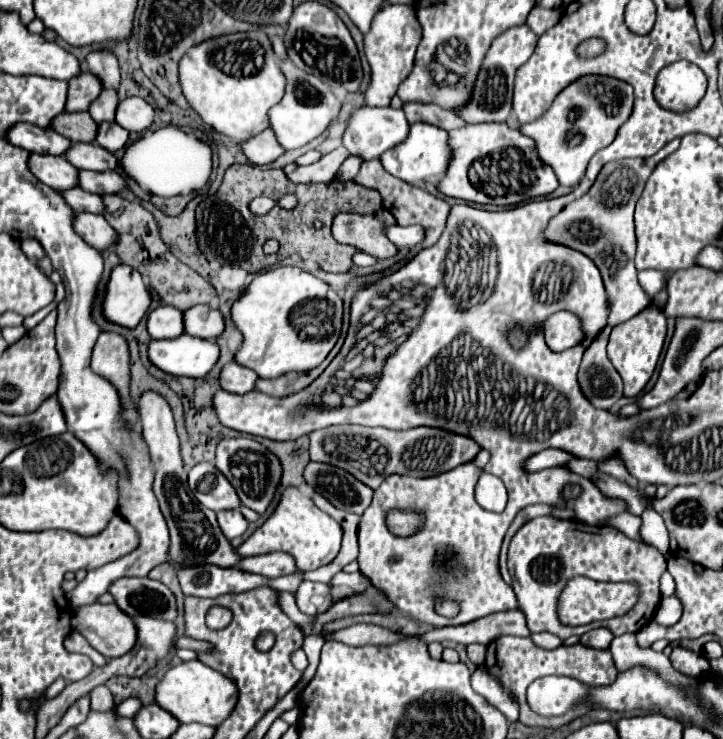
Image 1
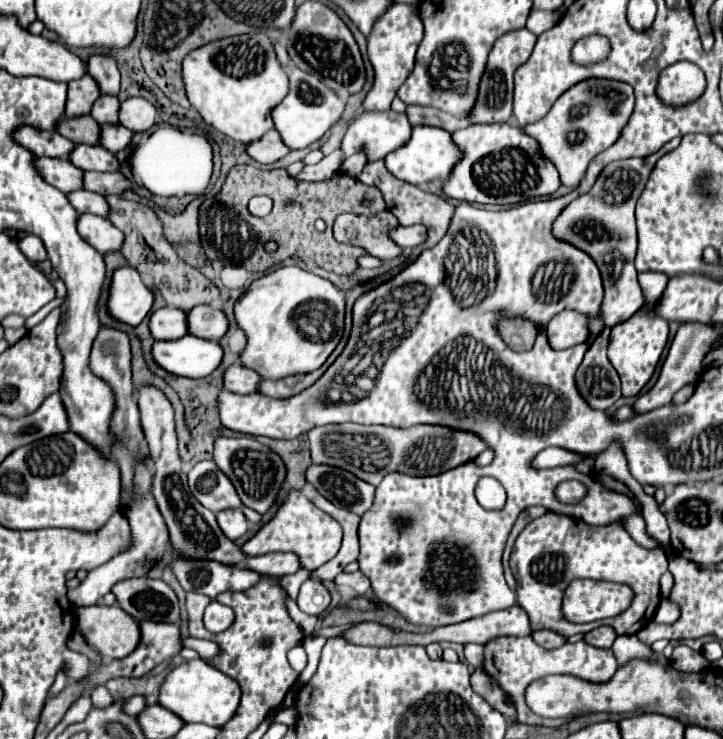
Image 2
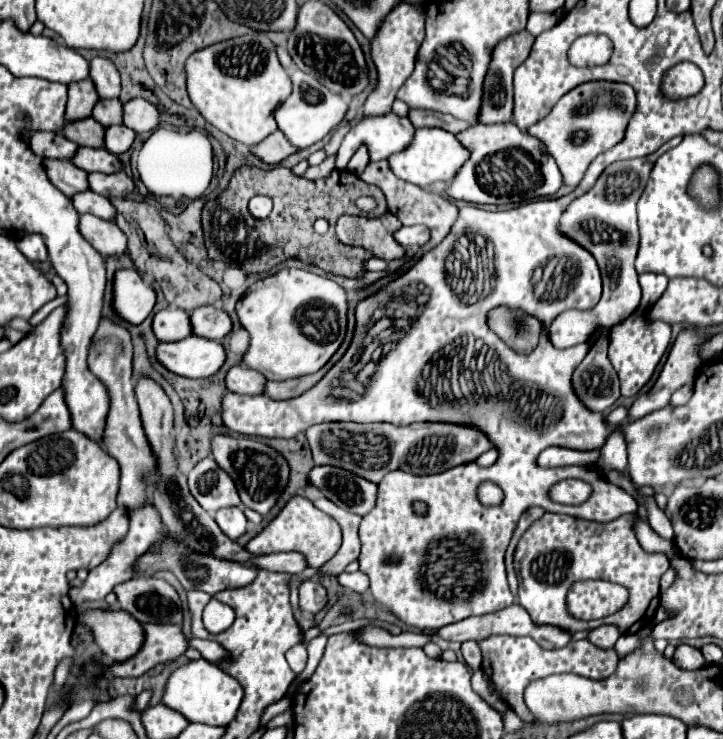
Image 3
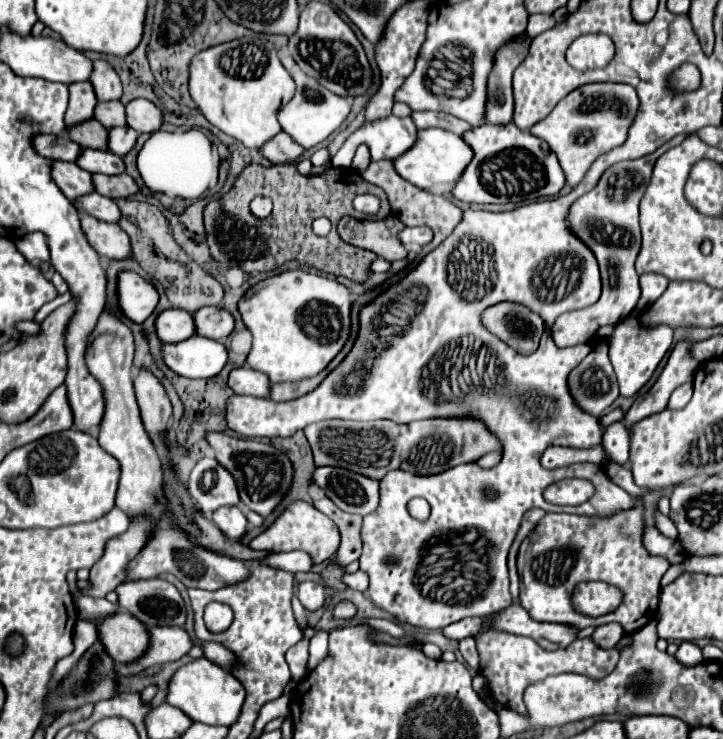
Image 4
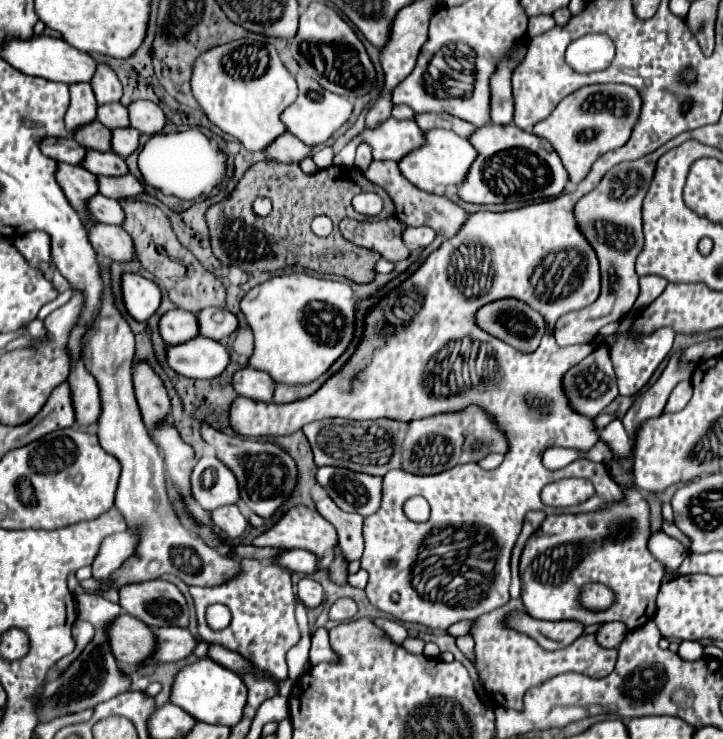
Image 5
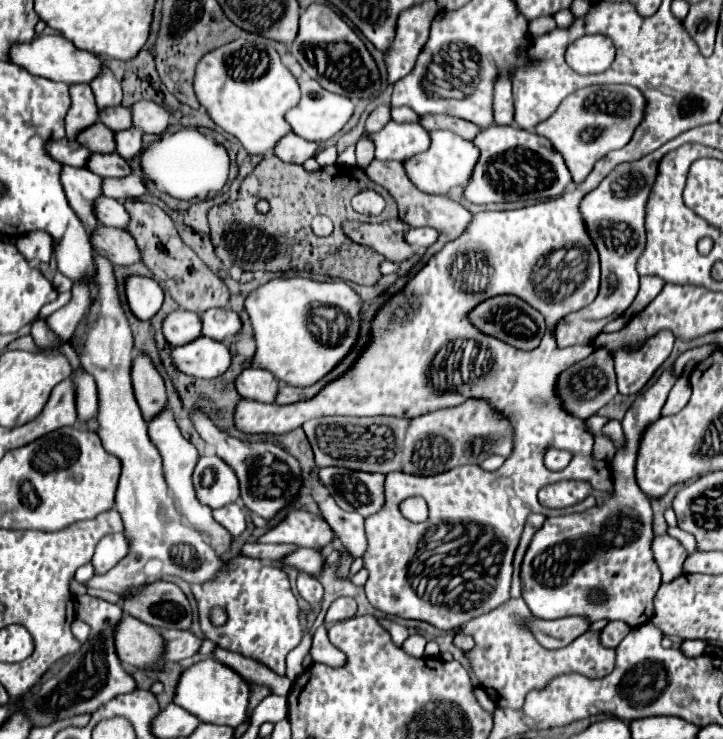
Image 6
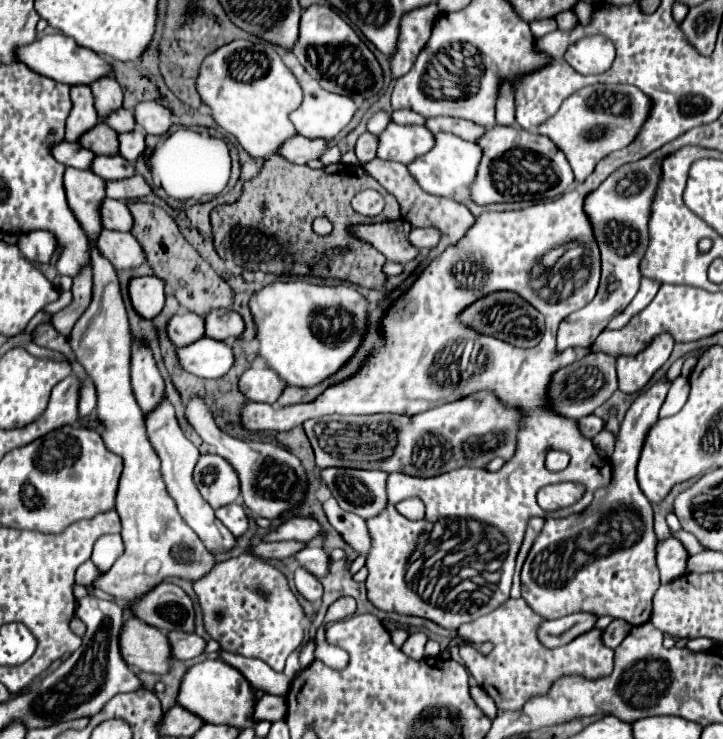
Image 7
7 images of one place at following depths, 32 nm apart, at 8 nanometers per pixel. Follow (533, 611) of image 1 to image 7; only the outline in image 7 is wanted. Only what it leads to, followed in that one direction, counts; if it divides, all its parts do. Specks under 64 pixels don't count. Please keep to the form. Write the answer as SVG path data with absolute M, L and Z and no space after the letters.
M664 378L654 384L650 390L642 392L630 410L626 412L624 422L620 424L620 432L616 436L616 448L612 454L612 480L608 486L598 488L594 492L592 504L580 512L570 514L566 518L554 520L548 518L544 530L536 538L524 568L522 568L522 598L530 604L530 608L546 620L562 618L574 612L594 612L598 616L614 616L622 618L634 626L644 624L652 616L652 596L660 586L658 566L656 566L656 546L658 538L652 526L652 504L642 494L636 480L636 466L640 460L640 452L646 440L648 430L658 420L658 410L666 398L670 382Z

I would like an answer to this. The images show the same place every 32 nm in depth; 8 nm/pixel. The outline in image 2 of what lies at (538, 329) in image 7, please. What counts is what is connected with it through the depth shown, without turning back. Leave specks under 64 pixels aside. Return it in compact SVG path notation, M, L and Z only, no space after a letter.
M508 316L498 318L496 330L500 332L502 340L512 350L518 350L518 352L524 352L524 350L532 348L534 340L538 336L538 326L530 320L520 318L520 316L516 316L516 318L508 318Z

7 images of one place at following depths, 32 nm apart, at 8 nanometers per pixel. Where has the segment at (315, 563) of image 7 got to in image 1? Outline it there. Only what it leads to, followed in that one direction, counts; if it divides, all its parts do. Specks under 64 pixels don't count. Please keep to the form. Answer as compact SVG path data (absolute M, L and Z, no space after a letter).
M270 552L270 554L262 554L262 556L244 558L240 568L246 572L256 572L266 578L278 578L284 574L294 574L296 562L286 552Z

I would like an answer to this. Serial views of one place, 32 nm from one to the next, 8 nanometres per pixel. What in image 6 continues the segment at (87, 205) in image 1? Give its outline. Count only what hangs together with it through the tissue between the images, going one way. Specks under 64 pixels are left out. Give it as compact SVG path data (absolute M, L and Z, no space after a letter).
M100 196L100 200L96 200L96 216L100 224L110 228L120 228L120 230L126 230L130 220L124 204L106 196Z

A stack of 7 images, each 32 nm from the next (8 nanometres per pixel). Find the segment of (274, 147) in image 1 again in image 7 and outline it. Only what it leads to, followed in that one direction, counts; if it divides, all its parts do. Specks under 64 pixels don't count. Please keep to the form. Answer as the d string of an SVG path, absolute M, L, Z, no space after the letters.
M292 136L280 148L280 154L294 164L308 164L310 160L320 160L328 150L328 140L308 140L304 136Z

